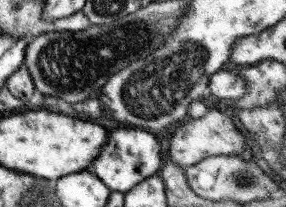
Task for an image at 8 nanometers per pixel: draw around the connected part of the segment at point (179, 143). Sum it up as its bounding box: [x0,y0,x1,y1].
[166,106,247,168]

